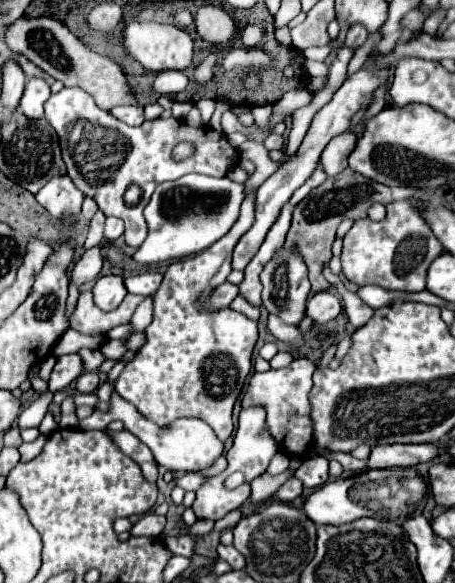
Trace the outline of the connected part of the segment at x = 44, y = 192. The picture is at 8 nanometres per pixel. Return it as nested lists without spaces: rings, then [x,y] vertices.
[[[65,176],[51,178],[37,194],[37,202],[49,210],[53,218],[61,218],[65,212],[71,214],[75,222],[81,220],[81,204],[83,204],[83,192],[73,184],[73,180]]]

